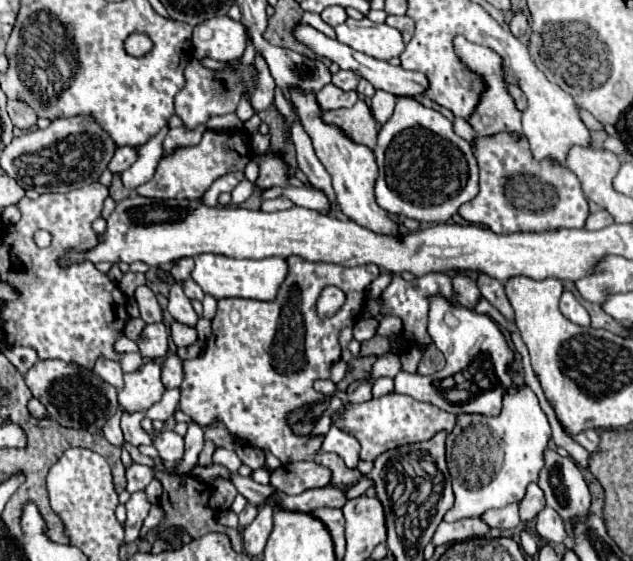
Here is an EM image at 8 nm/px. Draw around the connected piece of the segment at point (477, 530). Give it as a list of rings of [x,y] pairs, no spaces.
[[[478,518],[460,519],[454,523],[446,523],[442,521],[432,537],[434,545],[446,545],[446,543],[456,543],[462,539],[470,539],[470,537],[485,537],[490,527],[478,521]]]

